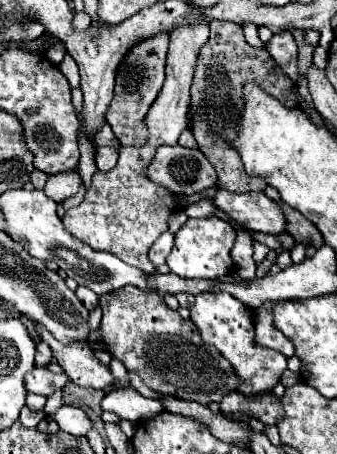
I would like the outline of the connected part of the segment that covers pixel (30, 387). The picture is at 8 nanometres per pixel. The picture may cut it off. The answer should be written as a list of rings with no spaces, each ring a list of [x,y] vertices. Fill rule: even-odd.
[[[33,368],[25,376],[25,388],[27,392],[41,394],[41,396],[51,396],[57,388],[63,388],[69,382],[65,374],[53,374],[49,368]]]

